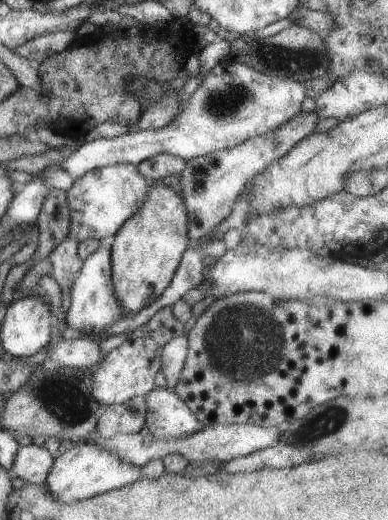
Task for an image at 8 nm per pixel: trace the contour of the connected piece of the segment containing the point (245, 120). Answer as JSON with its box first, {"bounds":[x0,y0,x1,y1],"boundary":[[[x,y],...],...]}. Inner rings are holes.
{"bounds":[58,57,305,179],"boundary":[[[224,57],[216,67],[212,67],[212,71],[208,71],[208,75],[200,81],[200,85],[186,98],[179,112],[165,126],[136,133],[127,131],[110,139],[84,141],[76,151],[63,153],[58,169],[66,171],[70,179],[75,179],[87,171],[115,163],[131,163],[136,166],[156,154],[168,154],[184,161],[202,157],[209,151],[231,148],[237,143],[276,129],[300,112],[304,97],[305,89],[301,82],[258,73]]]}

